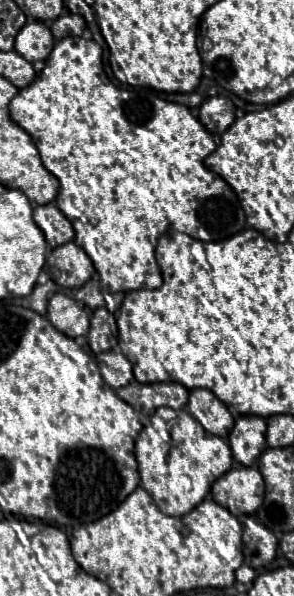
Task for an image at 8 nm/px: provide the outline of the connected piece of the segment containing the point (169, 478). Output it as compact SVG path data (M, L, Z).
M160 407L152 415L150 425L142 429L136 441L136 461L138 461L138 471L142 477L142 487L150 493L158 509L164 515L182 517L190 513L198 503L202 503L206 495L210 493L212 483L232 467L232 451L224 439L208 433L186 409L176 411L170 407Z

